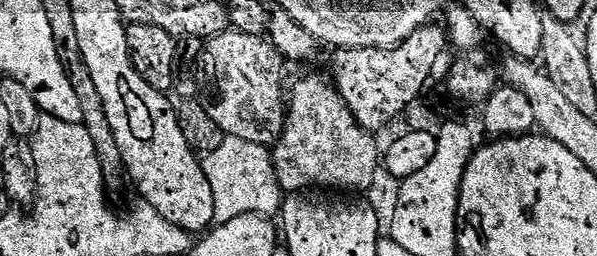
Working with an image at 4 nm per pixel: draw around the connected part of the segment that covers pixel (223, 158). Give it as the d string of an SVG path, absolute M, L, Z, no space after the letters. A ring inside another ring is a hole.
M228 135L218 150L203 158L203 169L215 187L215 220L226 223L242 214L277 214L284 203L284 190L275 173L273 154L267 146Z

